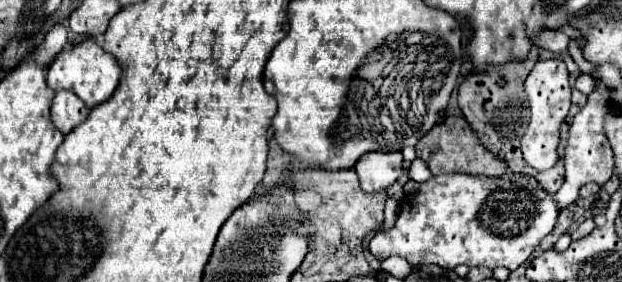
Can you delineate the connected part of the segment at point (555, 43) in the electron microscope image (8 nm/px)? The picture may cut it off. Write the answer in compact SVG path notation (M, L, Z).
M543 31L537 39L537 45L543 49L549 49L553 53L567 53L571 37L567 37L563 31Z

